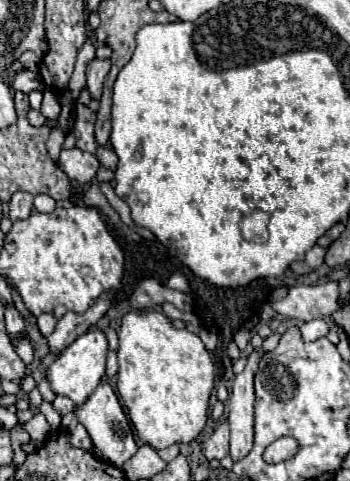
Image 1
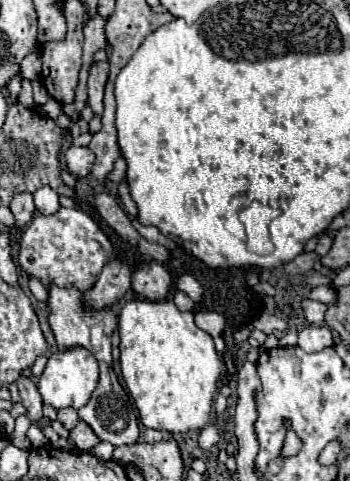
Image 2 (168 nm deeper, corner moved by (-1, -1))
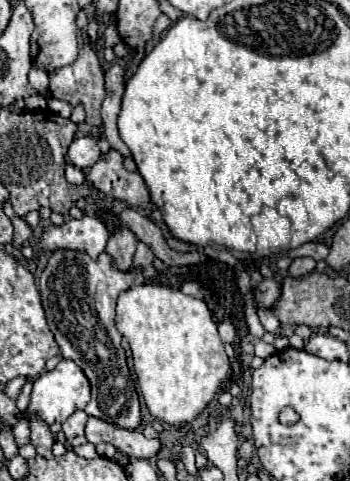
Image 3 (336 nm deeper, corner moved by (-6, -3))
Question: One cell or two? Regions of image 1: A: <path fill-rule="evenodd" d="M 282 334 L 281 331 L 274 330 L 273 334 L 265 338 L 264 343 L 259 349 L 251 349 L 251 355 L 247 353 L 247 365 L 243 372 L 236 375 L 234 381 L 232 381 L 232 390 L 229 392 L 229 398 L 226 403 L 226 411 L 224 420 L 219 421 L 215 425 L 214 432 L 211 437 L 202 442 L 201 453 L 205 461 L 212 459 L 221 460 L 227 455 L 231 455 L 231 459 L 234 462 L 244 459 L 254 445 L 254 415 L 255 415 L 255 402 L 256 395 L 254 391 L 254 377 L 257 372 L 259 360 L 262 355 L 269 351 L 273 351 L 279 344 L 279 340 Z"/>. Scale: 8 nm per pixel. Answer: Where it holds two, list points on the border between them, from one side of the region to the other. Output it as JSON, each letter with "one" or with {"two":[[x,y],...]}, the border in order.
{"A":{"two":[[224,419],[229,426],[230,453]]}}

